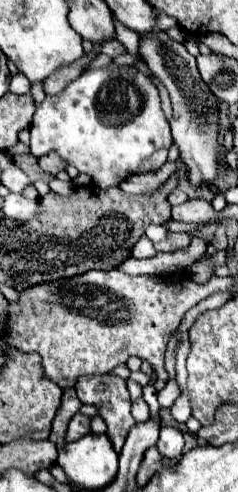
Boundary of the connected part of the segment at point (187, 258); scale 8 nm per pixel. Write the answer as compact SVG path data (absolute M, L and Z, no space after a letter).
M192 236L192 242L190 246L186 248L180 248L176 252L170 252L170 254L164 254L164 252L158 252L154 258L148 258L148 260L138 260L138 258L128 258L126 262L122 262L122 266L118 266L118 270L124 270L128 274L174 274L174 272L180 272L180 270L186 270L190 264L194 264L198 258L204 256L208 248L208 242L198 238L198 236Z

